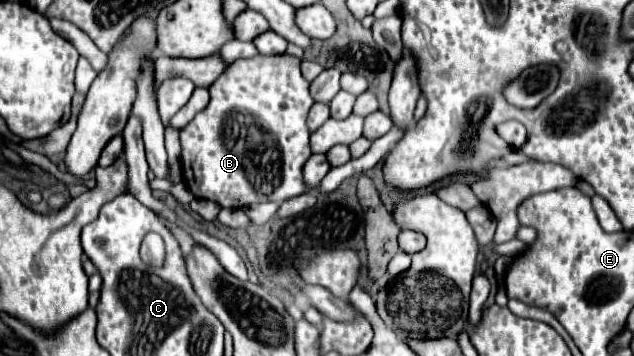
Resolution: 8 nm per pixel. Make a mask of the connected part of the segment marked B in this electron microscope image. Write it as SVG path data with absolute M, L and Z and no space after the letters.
M280 54L280 56L254 56L254 58L248 58L248 60L232 62L228 66L228 72L224 72L224 76L220 76L220 80L216 80L216 84L212 84L208 108L204 108L204 112L198 112L194 116L194 120L180 130L182 176L186 180L186 186L190 188L190 192L196 198L206 198L206 200L212 200L212 202L228 202L228 204L220 204L222 208L244 208L244 206L250 206L250 204L256 204L256 202L284 202L288 198L310 192L308 184L304 182L302 168L304 168L306 160L312 156L310 130L308 130L308 124L306 124L306 118L308 118L312 104L314 104L314 98L310 96L310 82L302 78L298 58L292 58L288 54Z

